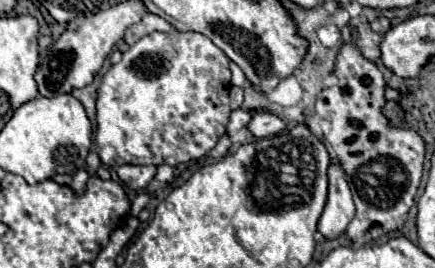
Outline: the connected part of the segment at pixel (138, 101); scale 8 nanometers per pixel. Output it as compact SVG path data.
M155 31L151 35L145 35L129 51L123 53L123 59L117 65L113 65L103 75L97 97L97 145L101 161L109 167L115 167L119 163L169 163L175 167L179 163L207 155L225 133L231 115L229 81L229 57L205 35L195 31Z

